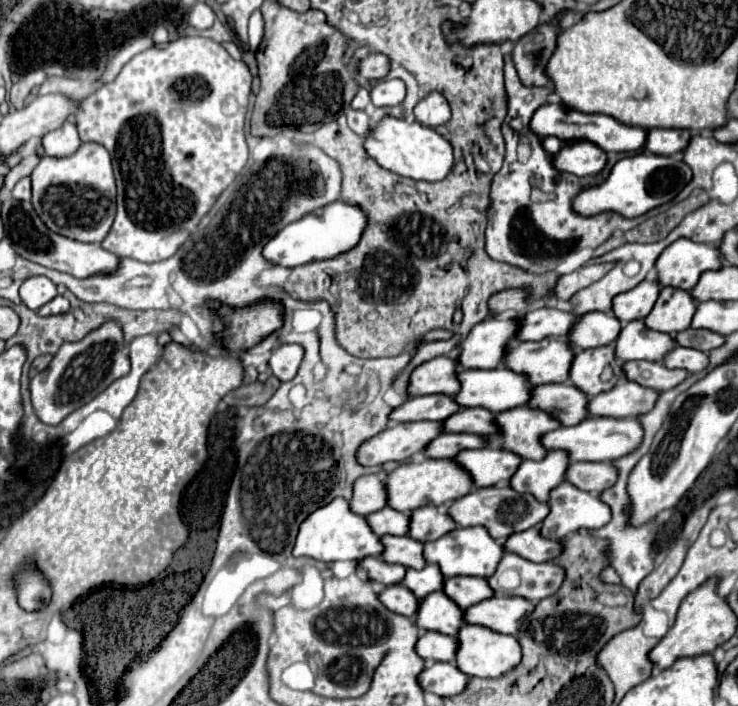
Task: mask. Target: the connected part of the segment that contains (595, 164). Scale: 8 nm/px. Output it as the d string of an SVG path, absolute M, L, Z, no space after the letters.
M578 141L568 147L564 147L556 157L554 165L560 171L584 177L584 175L598 175L608 163L608 155L598 145L592 145L590 141Z

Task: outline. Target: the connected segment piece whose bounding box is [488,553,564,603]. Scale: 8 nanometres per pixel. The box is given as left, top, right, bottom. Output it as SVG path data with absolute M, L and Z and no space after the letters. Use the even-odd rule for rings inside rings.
M506 553L502 563L498 565L496 573L488 579L494 593L496 595L520 595L524 599L530 599L530 601L542 601L544 597L550 597L552 593L556 593L564 581L564 567L552 563L552 561L546 561L546 563L534 563L534 561L528 561L516 553ZM506 569L514 569L520 577L520 585L512 591L506 591L502 585L500 585L500 575L506 571Z

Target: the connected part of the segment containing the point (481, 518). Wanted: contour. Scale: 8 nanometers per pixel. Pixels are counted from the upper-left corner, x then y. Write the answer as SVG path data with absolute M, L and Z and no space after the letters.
M484 487L484 489L474 489L472 493L456 499L448 513L452 515L452 519L460 525L460 527L472 527L472 525L484 525L488 529L488 533L492 537L496 537L496 541L504 541L508 539L512 533L520 533L526 531L534 525L538 525L540 521L544 521L544 517L548 515L548 503L540 503L536 501L536 497L532 497L530 493L522 495L518 491L514 491L512 487L506 489L498 489L498 487Z

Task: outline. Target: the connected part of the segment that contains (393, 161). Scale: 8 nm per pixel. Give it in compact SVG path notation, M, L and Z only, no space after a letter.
M382 117L378 123L374 123L372 133L364 137L364 149L384 169L394 171L402 177L422 179L422 181L444 179L454 163L452 145L442 135L438 135L434 129L418 121L408 123L406 119L398 119L398 117Z

